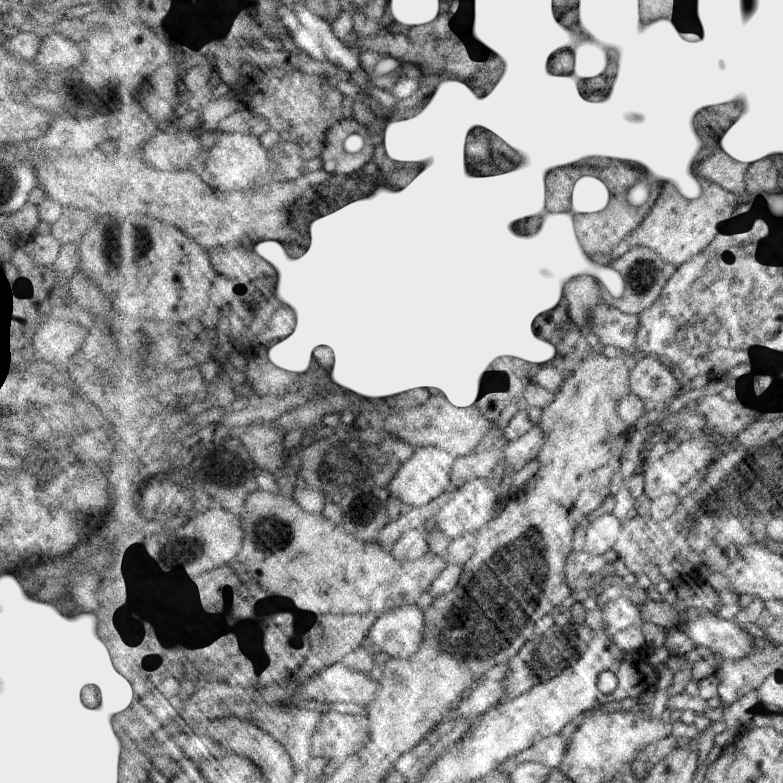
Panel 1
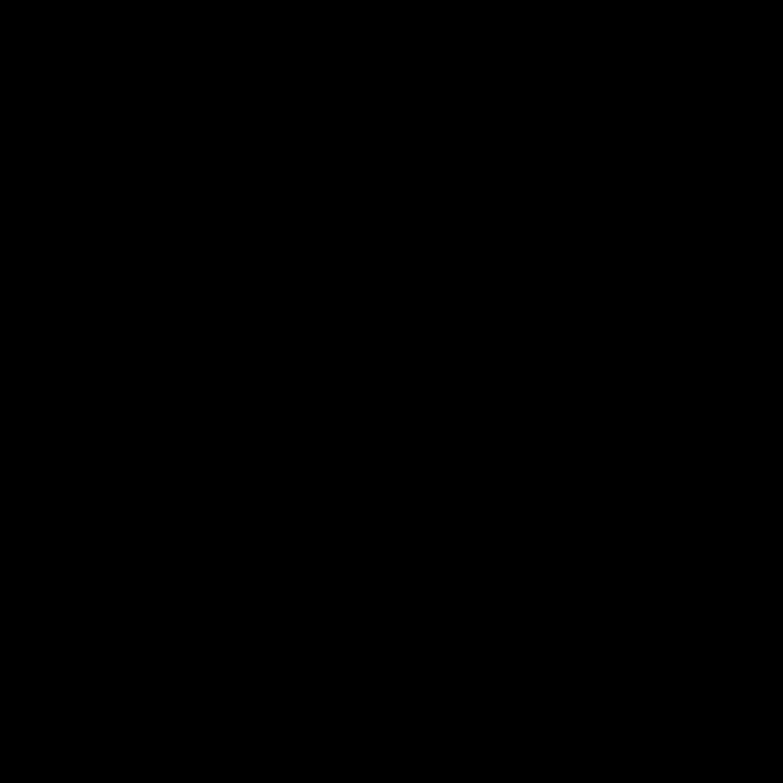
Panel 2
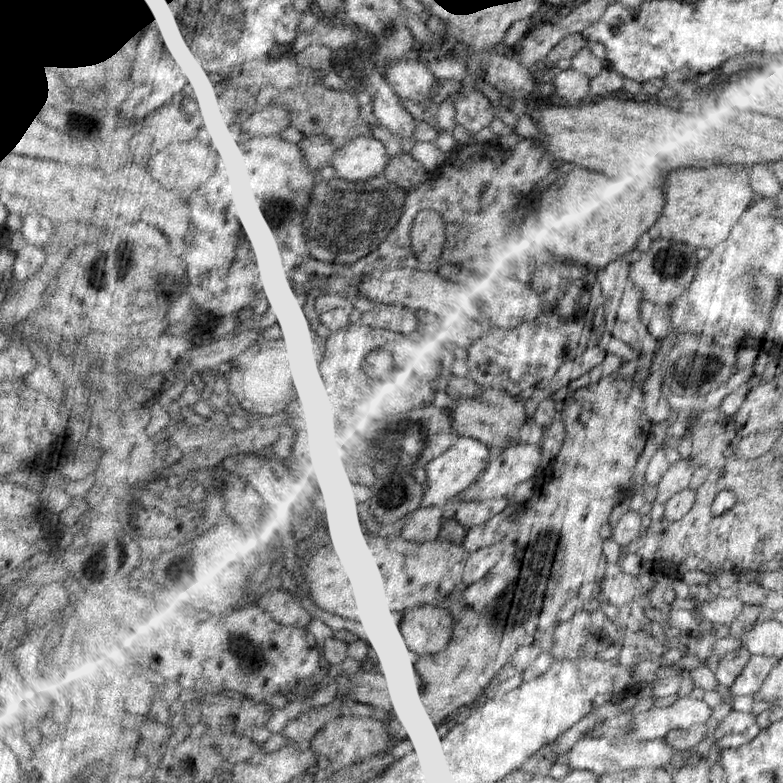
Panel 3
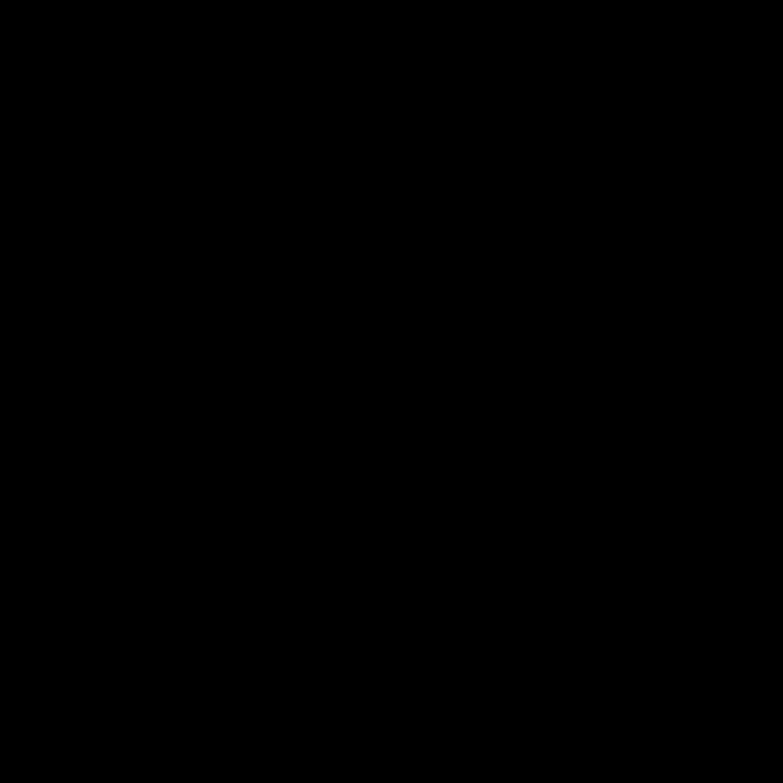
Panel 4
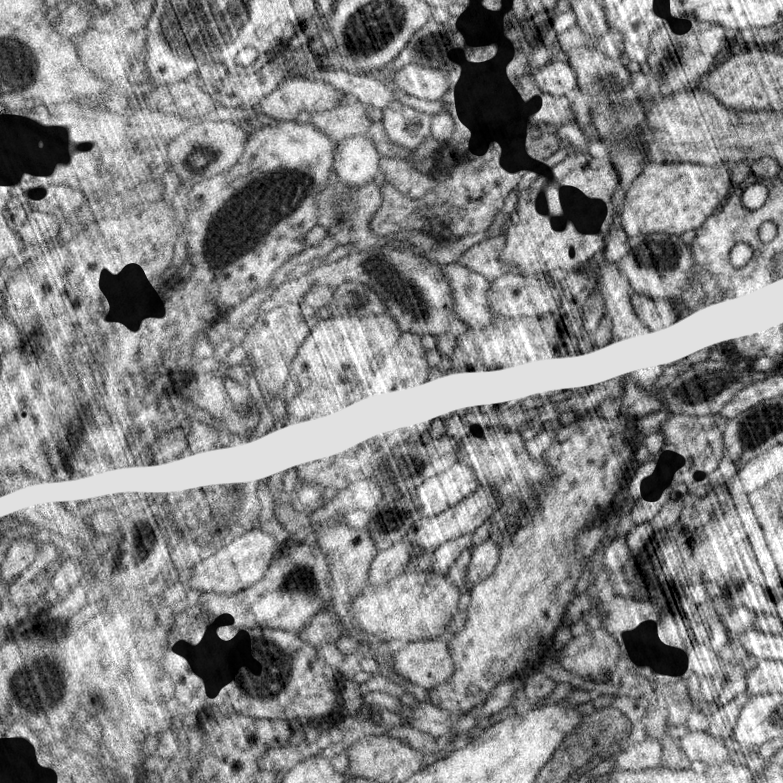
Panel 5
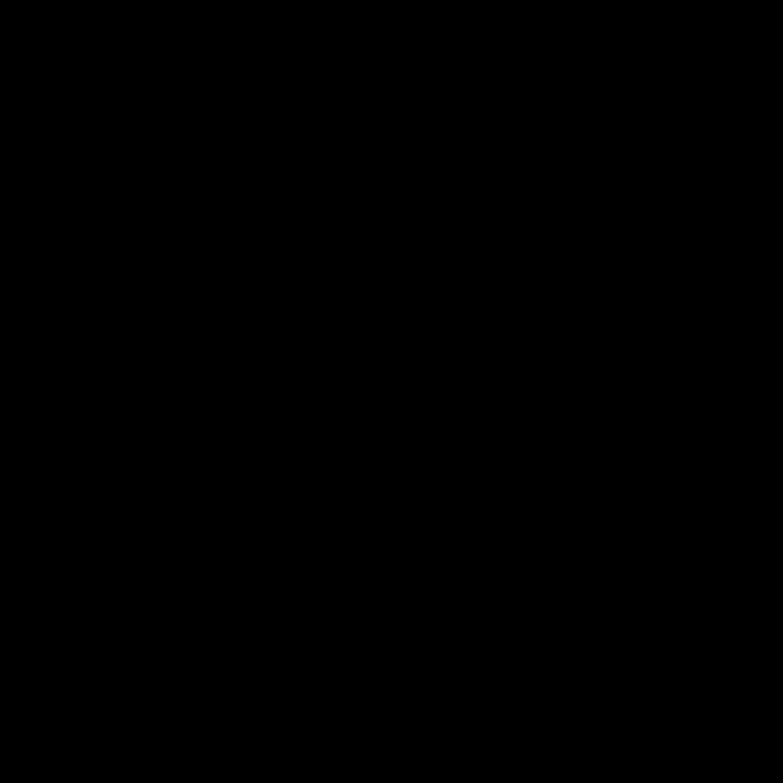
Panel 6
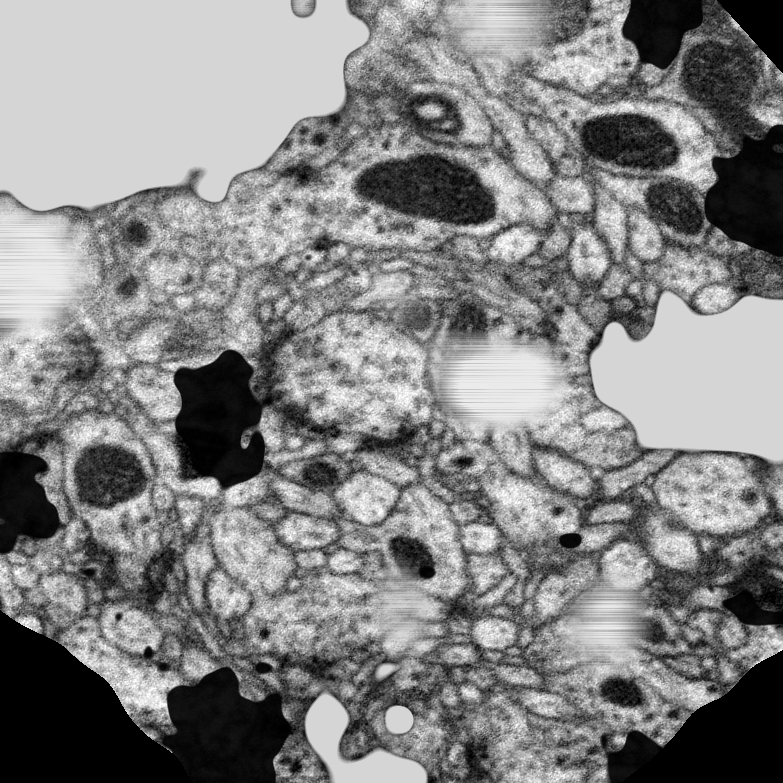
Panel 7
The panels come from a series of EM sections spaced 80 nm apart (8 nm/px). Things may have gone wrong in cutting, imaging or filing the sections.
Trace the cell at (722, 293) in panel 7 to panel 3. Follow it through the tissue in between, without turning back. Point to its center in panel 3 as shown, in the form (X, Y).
(573, 86)

